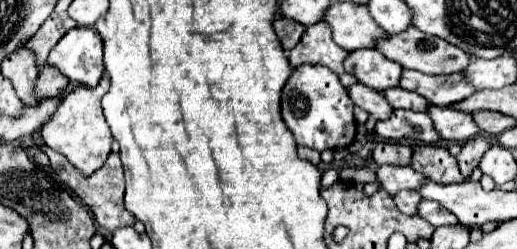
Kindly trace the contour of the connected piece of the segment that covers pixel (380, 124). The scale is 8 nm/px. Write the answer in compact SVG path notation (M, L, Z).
M395 109L389 119L377 121L375 133L391 141L401 141L401 139L413 139L421 143L439 141L439 135L433 131L433 123L427 113L405 111L405 109Z

